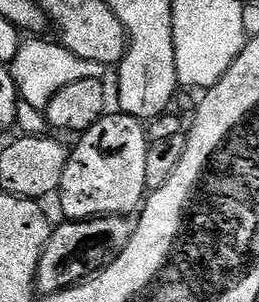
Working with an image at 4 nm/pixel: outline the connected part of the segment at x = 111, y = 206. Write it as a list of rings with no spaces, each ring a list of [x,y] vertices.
[[[120,111],[106,112],[105,115],[94,123],[90,129],[81,133],[76,138],[77,146],[74,144],[69,150],[69,158],[67,159],[67,167],[63,167],[63,179],[61,180],[61,188],[59,190],[59,198],[61,197],[61,209],[65,212],[64,216],[70,221],[90,221],[96,217],[124,217],[133,215],[142,208],[143,202],[147,196],[145,184],[147,183],[147,155],[149,154],[149,146],[151,144],[146,126],[137,117],[132,117]]]

